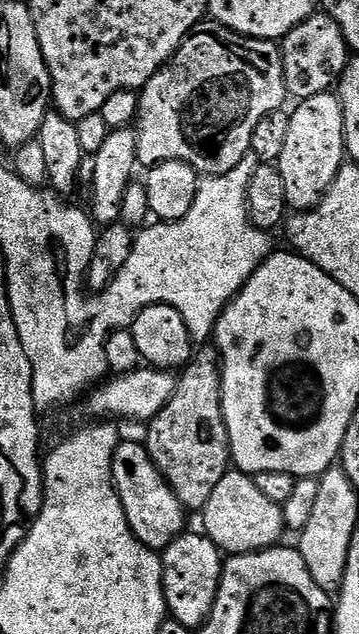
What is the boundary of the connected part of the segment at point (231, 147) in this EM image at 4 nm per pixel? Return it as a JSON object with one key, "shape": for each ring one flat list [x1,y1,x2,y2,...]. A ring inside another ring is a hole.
{"shape":[[205,21,190,31,187,38,179,45,179,49,170,57,167,63,157,70,155,77,151,77,140,88,139,98,137,100,137,118,135,120,135,130,137,133,137,161,142,168,148,169,159,165,163,161,183,161,196,169,198,176,212,177,215,175,225,175,243,157,250,154,251,133,267,113,282,110,286,106,287,92,285,90,285,78,283,77,283,61,281,60,281,48,272,39,256,39,250,35,241,35,229,27,224,27,222,23,216,21]]}

